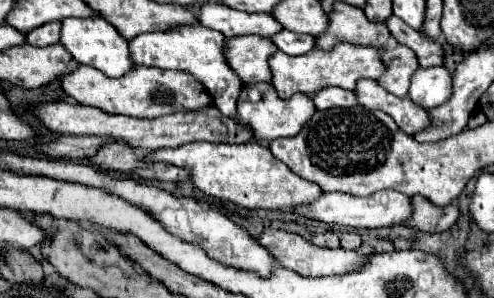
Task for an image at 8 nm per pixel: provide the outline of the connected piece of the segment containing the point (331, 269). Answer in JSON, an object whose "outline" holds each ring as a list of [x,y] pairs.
{"outline":[[[265,230],[255,242],[259,242],[263,248],[267,248],[267,252],[287,270],[297,272],[299,276],[309,276],[309,278],[319,278],[319,276],[331,276],[331,274],[347,274],[349,270],[355,270],[357,266],[361,266],[361,262],[365,260],[363,254],[351,250],[329,250],[329,248],[319,248],[311,242],[307,242],[305,238],[301,238],[299,234],[291,234],[285,230]]]}

